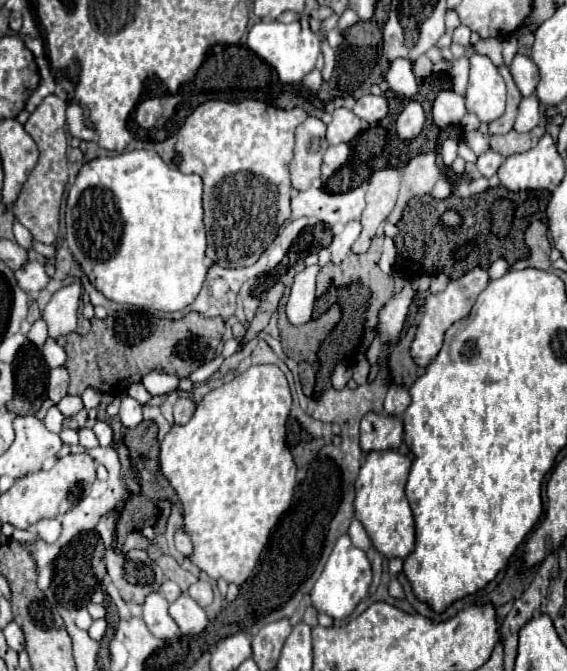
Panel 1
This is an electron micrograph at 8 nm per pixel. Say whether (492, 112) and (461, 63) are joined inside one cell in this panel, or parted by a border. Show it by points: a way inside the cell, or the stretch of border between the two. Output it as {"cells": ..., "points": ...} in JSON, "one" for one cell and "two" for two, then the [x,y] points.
{"cells":"two","points":[[464,96],[464,94],[466,93],[466,86],[468,85],[468,78],[470,73],[470,63],[468,60],[468,56]]}

